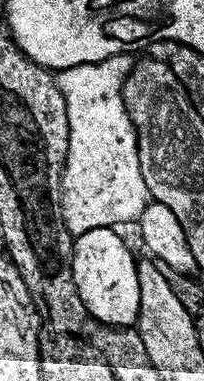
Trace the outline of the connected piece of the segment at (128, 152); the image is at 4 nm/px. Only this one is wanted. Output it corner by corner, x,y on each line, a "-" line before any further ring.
111,56
102,62
79,64
59,69
55,73
56,84
66,98
70,138
68,157
64,163
64,177
60,183
60,201
63,218
74,236
95,228
121,226
127,220
135,221
150,203
148,187
138,166
138,142
136,131
124,105
124,80
132,73
133,57

